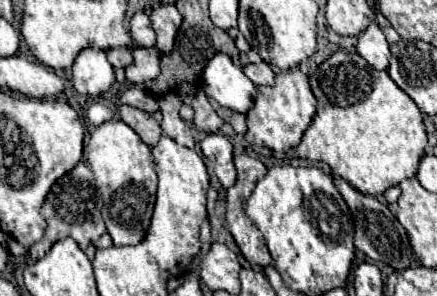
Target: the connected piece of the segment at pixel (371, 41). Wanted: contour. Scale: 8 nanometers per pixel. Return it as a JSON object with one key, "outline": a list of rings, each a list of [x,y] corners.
{"outline":[[[373,21],[361,35],[357,43],[357,53],[375,69],[387,69],[389,67],[389,43],[385,39],[383,29],[377,21]]]}

